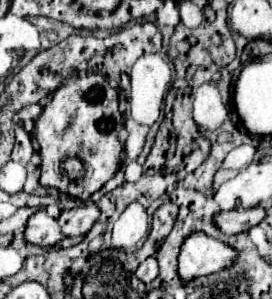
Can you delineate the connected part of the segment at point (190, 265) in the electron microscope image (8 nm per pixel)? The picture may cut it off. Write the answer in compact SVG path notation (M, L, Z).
M204 231L188 235L178 255L178 277L186 283L198 277L206 277L230 267L238 257L238 251Z

